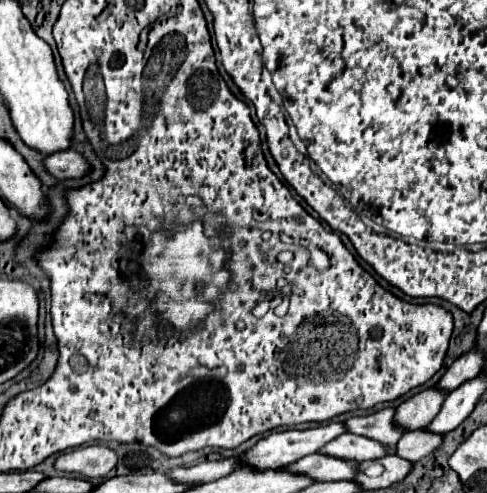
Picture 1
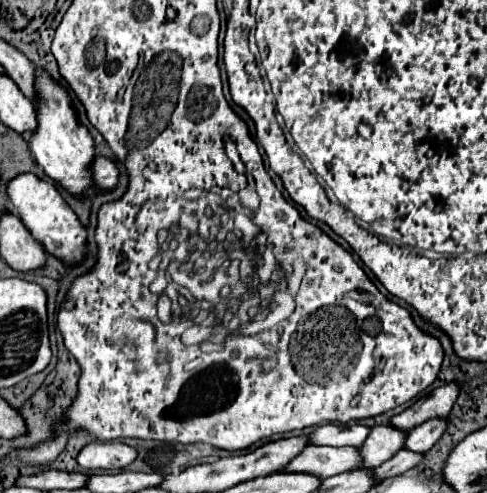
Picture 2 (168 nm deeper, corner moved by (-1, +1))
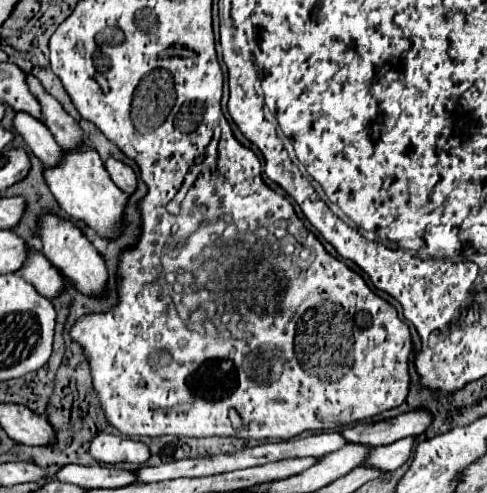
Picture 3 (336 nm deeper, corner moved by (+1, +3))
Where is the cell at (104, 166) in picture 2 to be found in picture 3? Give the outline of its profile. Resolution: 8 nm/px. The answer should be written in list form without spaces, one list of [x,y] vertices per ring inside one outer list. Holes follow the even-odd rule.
[[[109,157],[109,159],[105,161],[105,169],[107,169],[107,173],[111,175],[113,183],[115,183],[121,191],[125,191],[127,195],[131,195],[131,193],[135,191],[135,187],[137,187],[137,177],[135,177],[135,173],[133,173],[133,169],[131,169],[129,165],[125,165],[125,163],[121,163],[121,161]]]

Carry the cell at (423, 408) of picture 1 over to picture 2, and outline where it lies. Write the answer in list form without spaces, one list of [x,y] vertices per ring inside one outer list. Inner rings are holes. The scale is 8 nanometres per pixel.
[[[375,425],[369,433],[369,437],[365,439],[363,447],[359,449],[359,457],[363,459],[363,463],[359,465],[361,469],[375,469],[381,463],[385,463],[387,459],[391,459],[391,455],[395,455],[395,451],[399,451],[403,447],[405,441],[403,431],[393,429],[391,425]]]

